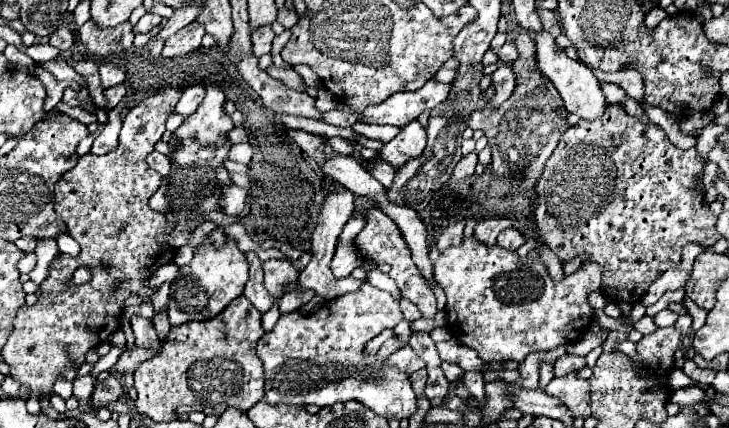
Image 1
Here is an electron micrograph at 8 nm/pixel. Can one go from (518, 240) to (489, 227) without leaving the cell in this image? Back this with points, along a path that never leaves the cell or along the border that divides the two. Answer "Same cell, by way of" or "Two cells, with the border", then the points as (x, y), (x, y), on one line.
Two cells, with the border (497, 243), (497, 237), (498, 234), (500, 234), (500, 232), (503, 232), (508, 228), (514, 227)

